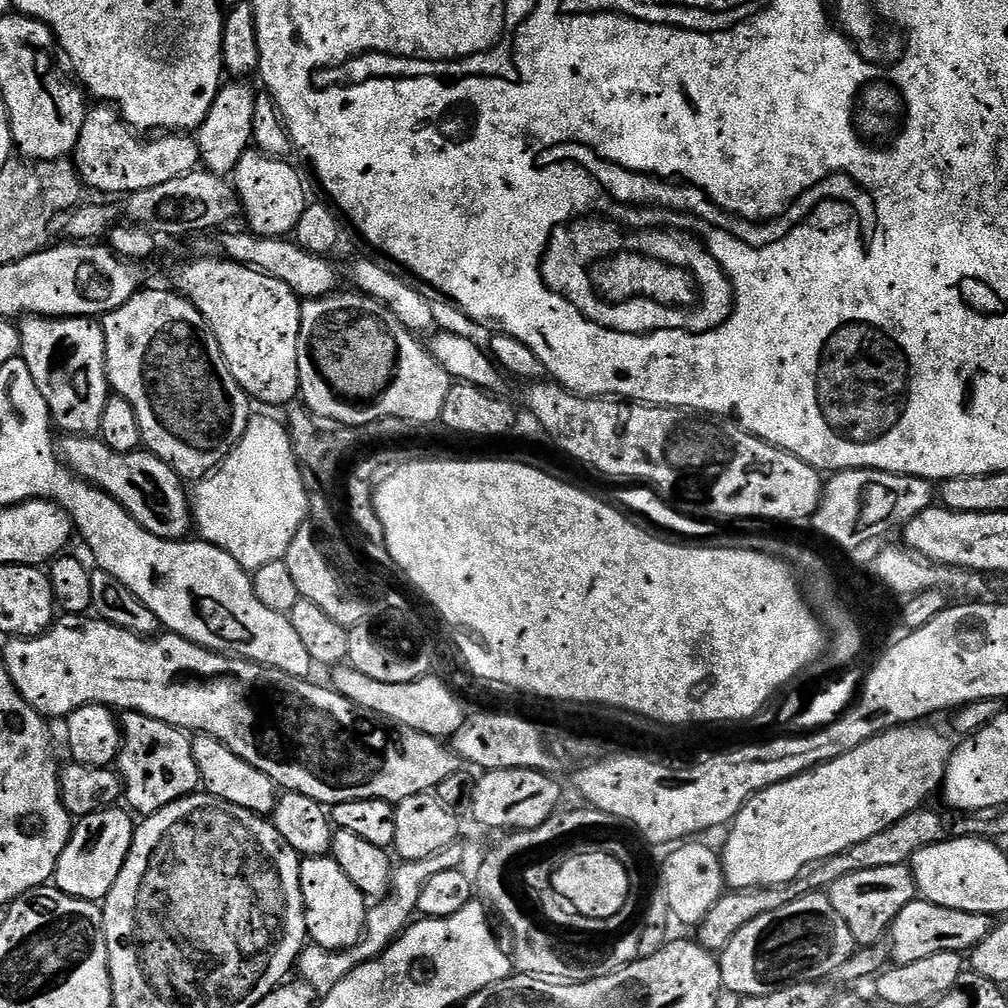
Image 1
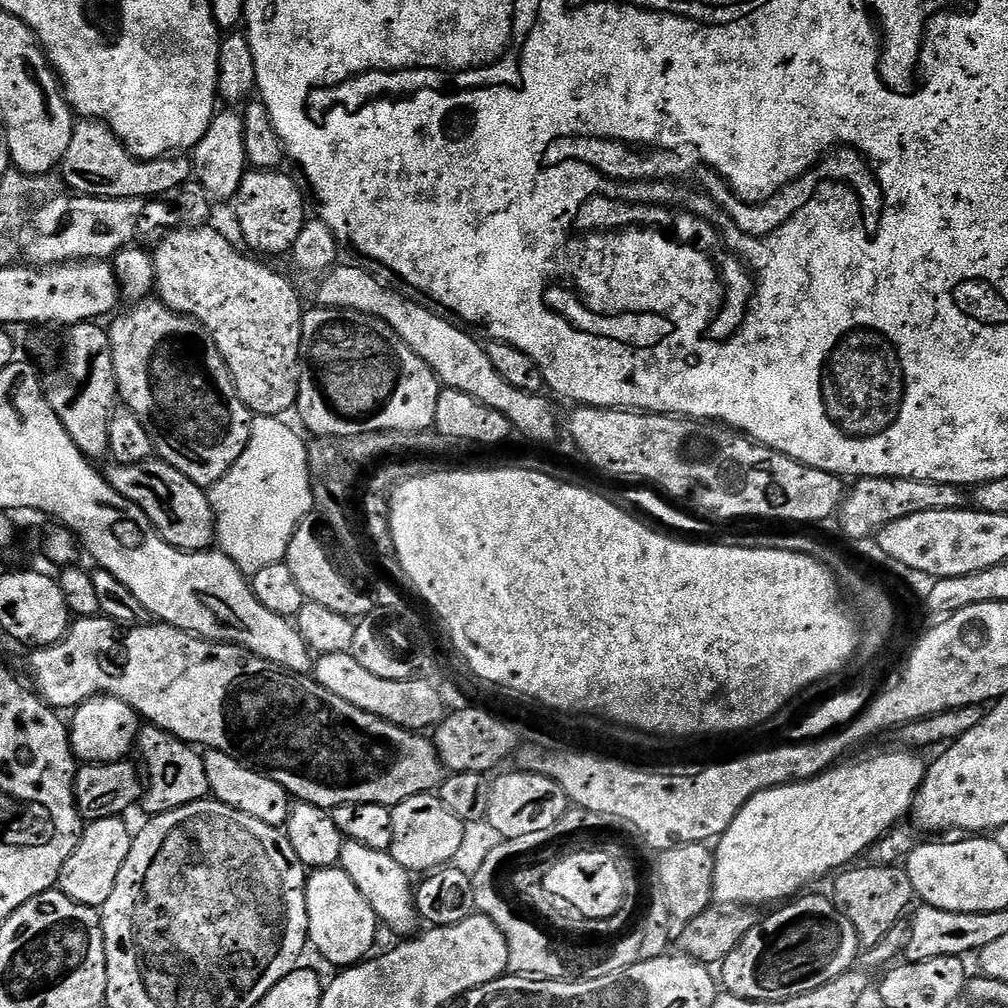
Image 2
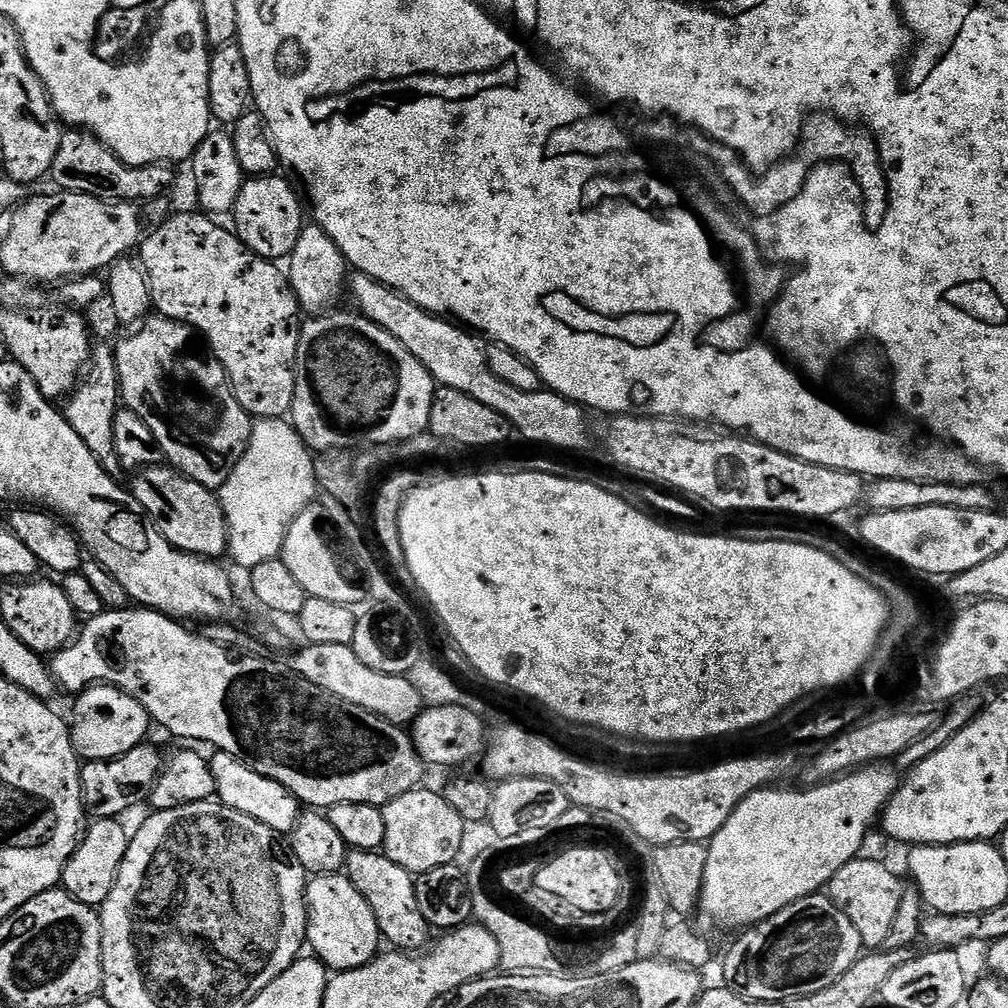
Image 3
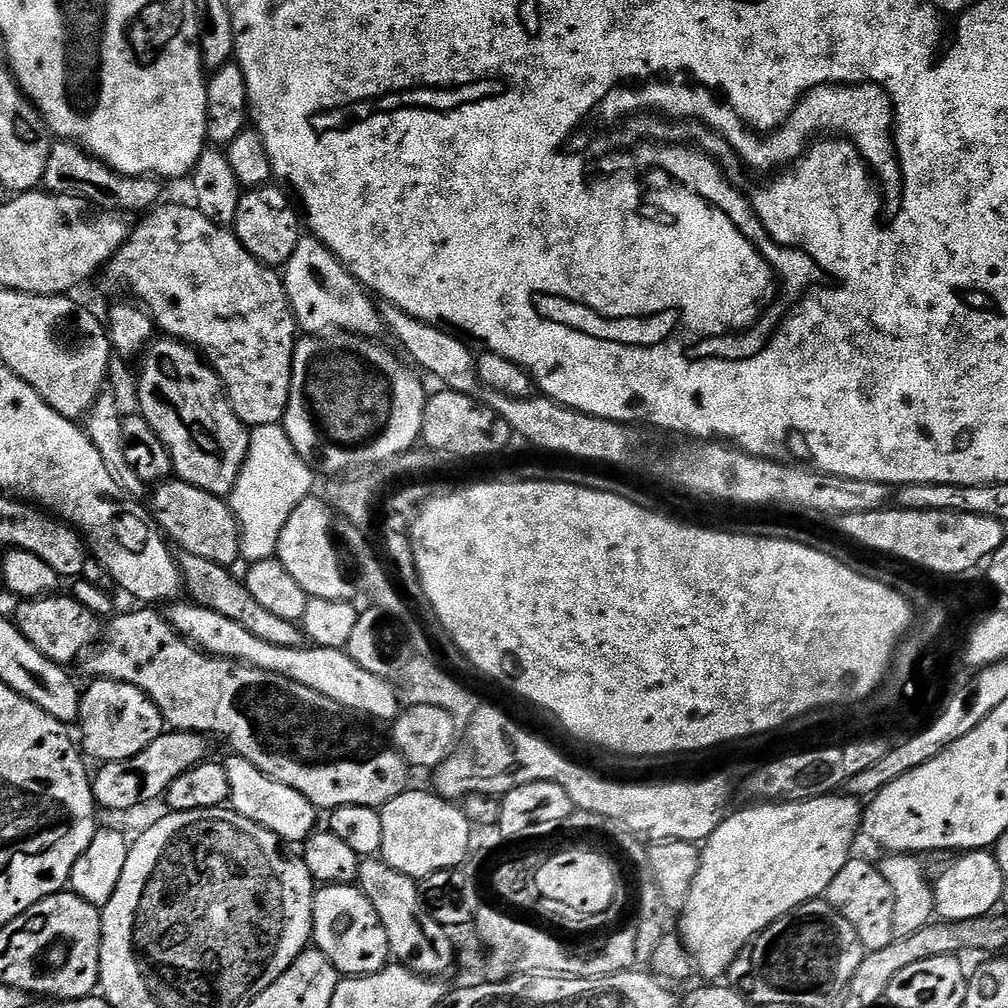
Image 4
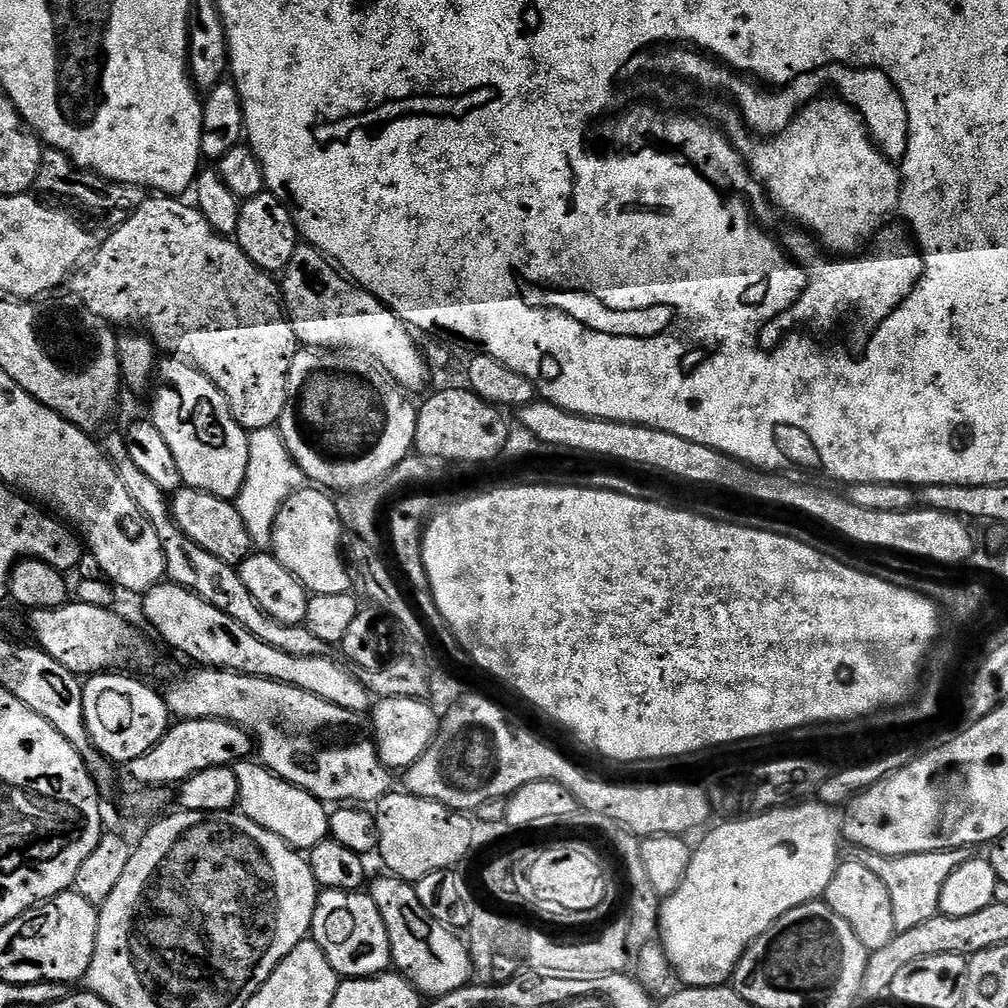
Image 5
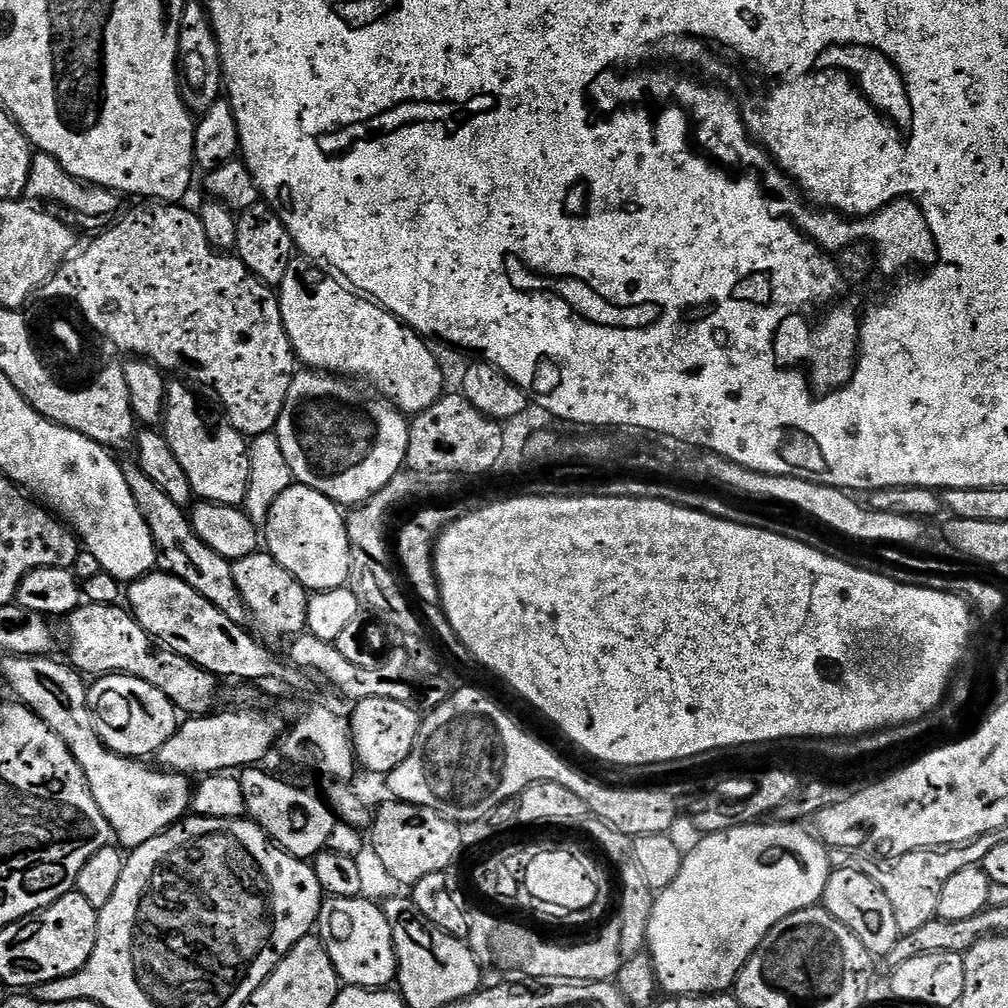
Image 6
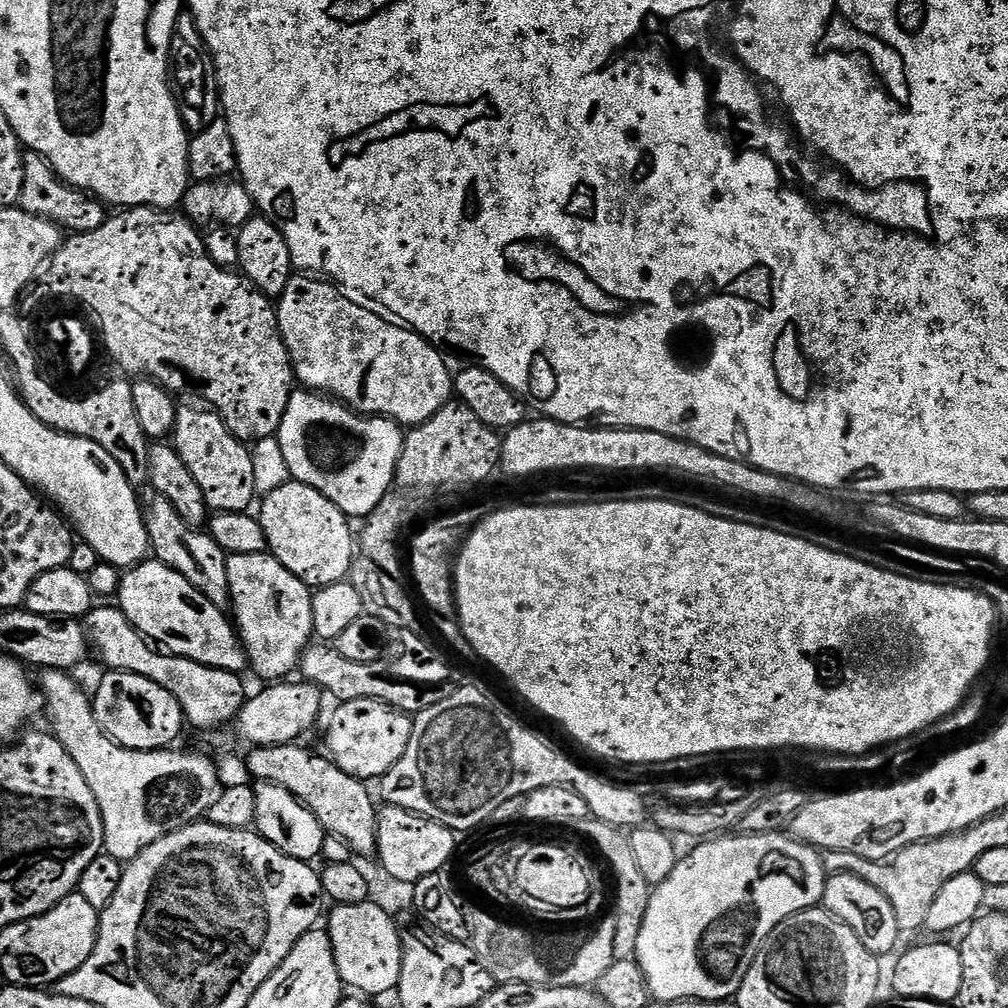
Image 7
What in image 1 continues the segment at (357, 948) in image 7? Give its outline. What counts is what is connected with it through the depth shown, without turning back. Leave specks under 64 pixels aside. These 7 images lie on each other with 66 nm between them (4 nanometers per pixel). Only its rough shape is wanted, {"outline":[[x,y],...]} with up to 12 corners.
{"outline":[[335,860],[300,865],[306,936],[328,952],[364,936],[369,905]]}

